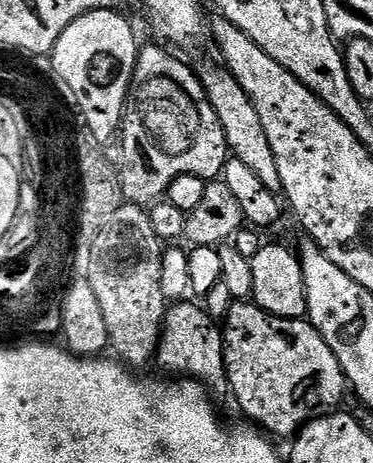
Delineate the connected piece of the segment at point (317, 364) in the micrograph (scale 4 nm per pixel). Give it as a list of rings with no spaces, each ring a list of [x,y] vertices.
[[[235,302],[228,310],[221,327],[229,392],[235,395],[240,410],[251,419],[248,421],[264,433],[272,437],[294,437],[307,421],[342,405],[339,403],[342,402],[343,395],[349,392],[347,375],[341,370],[337,354],[329,350],[325,338],[321,338],[321,334],[306,319],[290,320],[271,316],[254,302]]]

